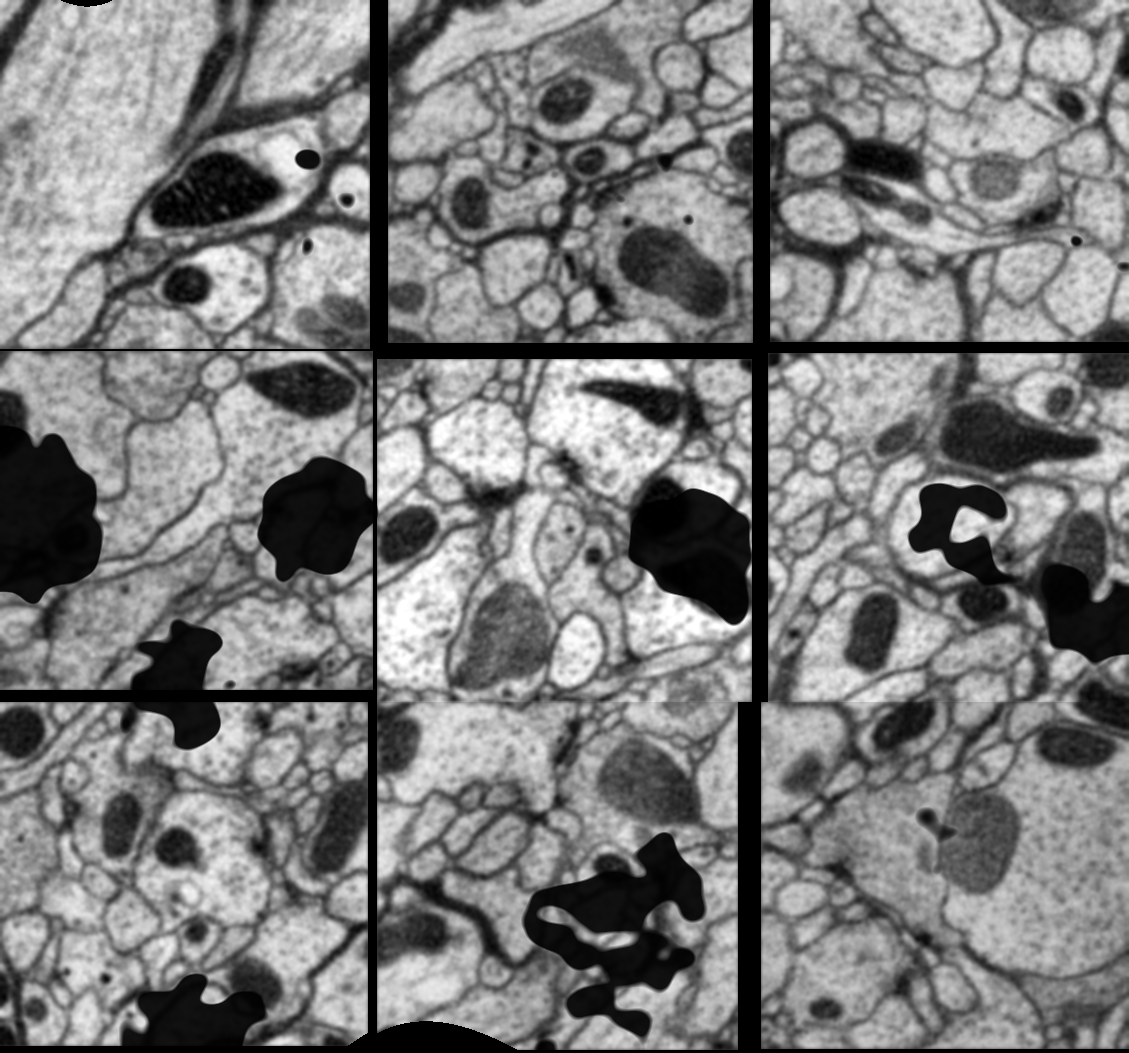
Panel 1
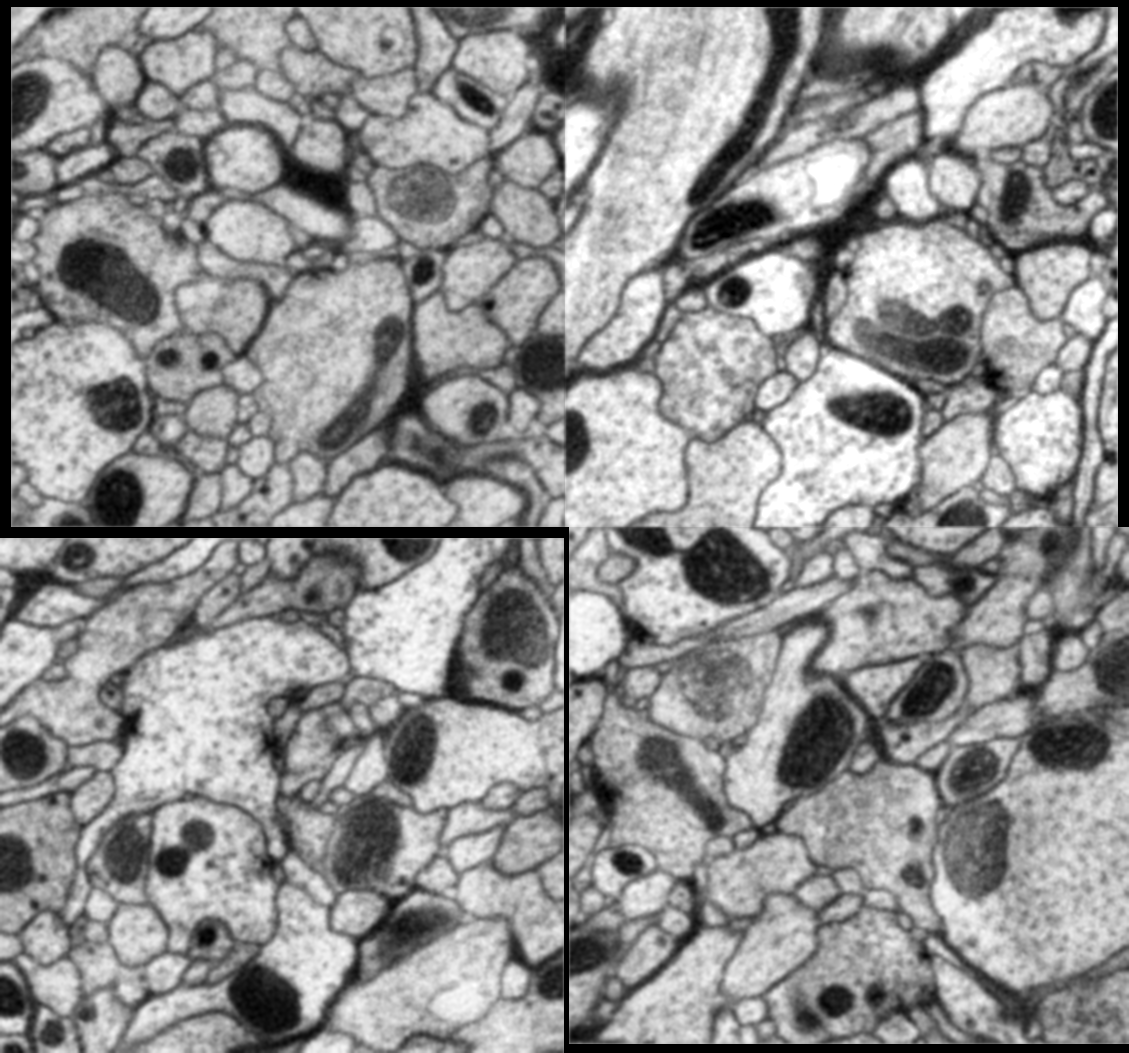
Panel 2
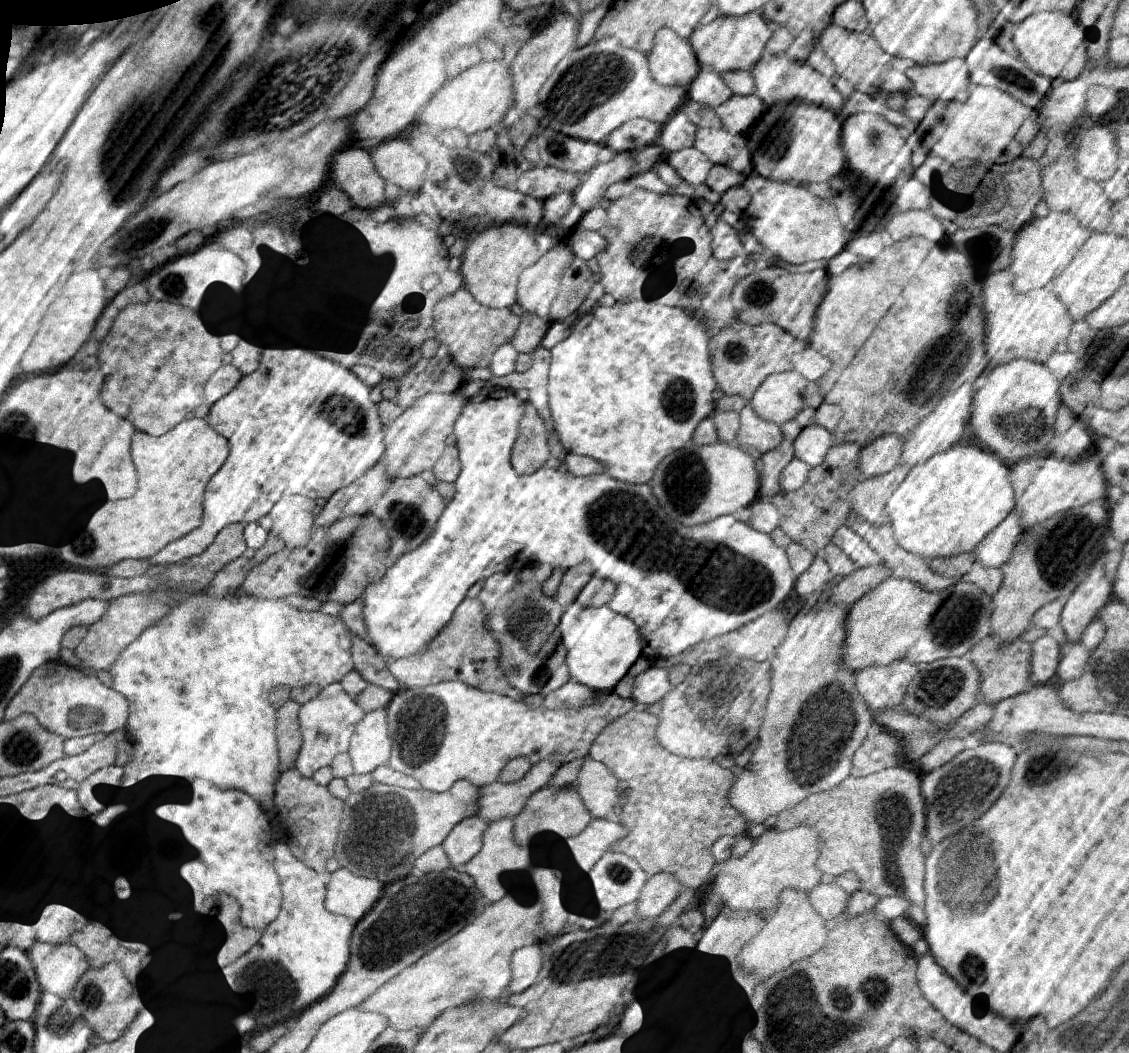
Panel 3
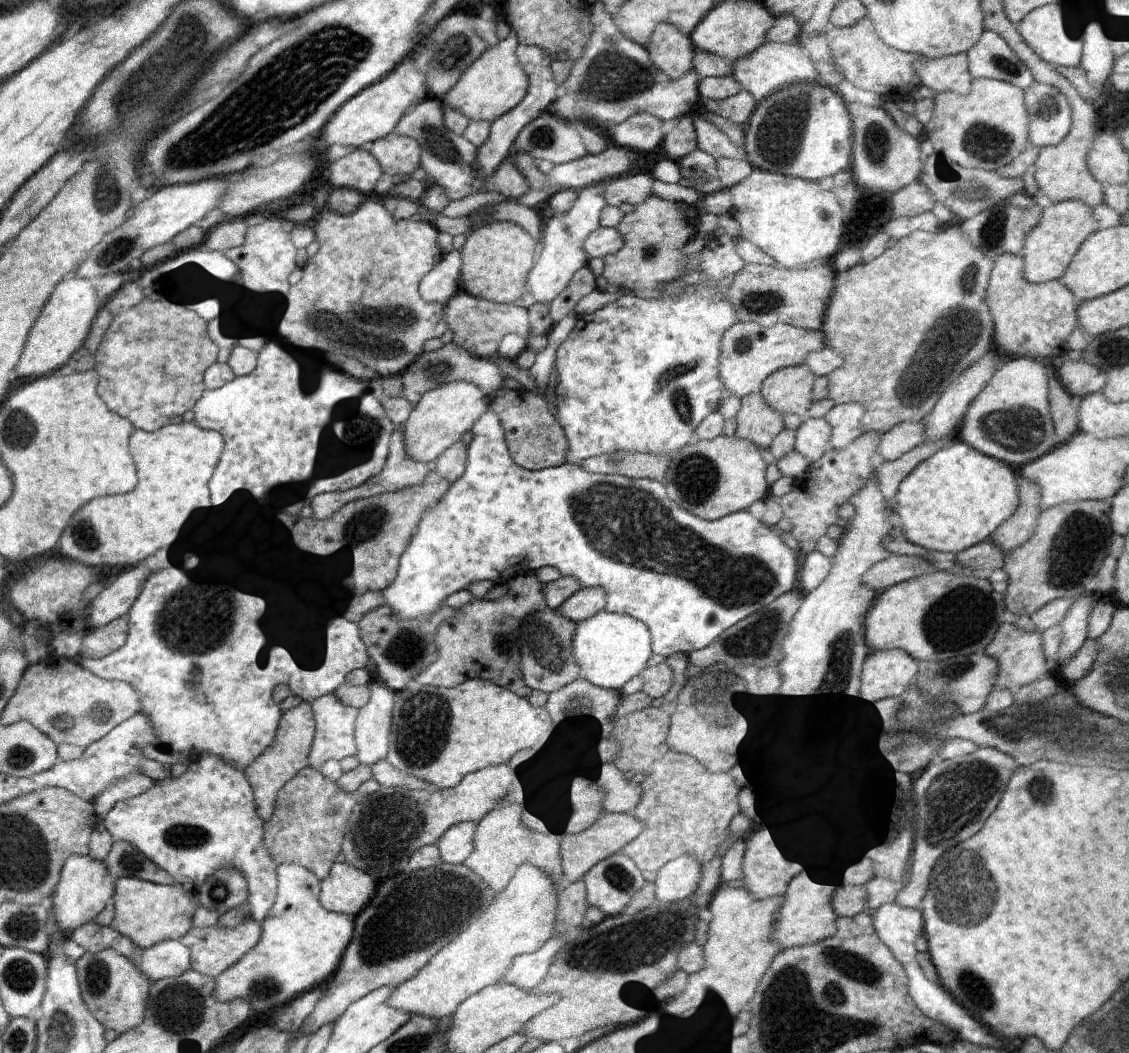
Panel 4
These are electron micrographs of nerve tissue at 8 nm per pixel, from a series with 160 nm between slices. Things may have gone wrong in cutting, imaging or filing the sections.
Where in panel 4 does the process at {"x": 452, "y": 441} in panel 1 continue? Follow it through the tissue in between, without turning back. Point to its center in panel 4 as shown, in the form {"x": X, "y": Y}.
{"x": 499, "y": 521}

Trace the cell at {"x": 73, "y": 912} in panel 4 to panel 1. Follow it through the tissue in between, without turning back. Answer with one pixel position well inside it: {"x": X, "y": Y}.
{"x": 25, "y": 937}

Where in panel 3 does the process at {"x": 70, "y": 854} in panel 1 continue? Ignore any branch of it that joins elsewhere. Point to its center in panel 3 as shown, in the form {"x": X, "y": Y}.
{"x": 198, "y": 684}

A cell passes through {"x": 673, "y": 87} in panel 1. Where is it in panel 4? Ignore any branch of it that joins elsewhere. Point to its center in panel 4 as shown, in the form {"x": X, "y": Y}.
{"x": 672, "y": 50}

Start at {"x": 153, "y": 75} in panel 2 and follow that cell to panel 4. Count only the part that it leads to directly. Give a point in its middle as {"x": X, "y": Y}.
{"x": 732, "y": 30}

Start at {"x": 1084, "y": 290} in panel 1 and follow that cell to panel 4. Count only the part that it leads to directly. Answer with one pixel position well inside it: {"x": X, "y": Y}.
{"x": 1112, "y": 259}

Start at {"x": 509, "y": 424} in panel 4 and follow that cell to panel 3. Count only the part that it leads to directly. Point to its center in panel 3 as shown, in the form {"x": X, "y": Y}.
{"x": 531, "y": 452}

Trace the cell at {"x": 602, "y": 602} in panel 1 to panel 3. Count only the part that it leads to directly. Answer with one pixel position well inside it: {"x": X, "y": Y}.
{"x": 577, "y": 579}

